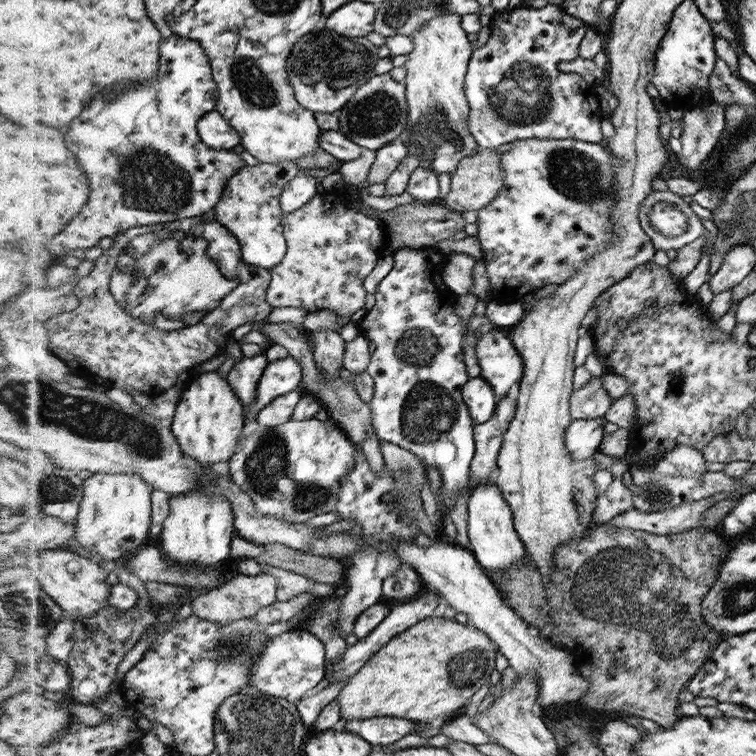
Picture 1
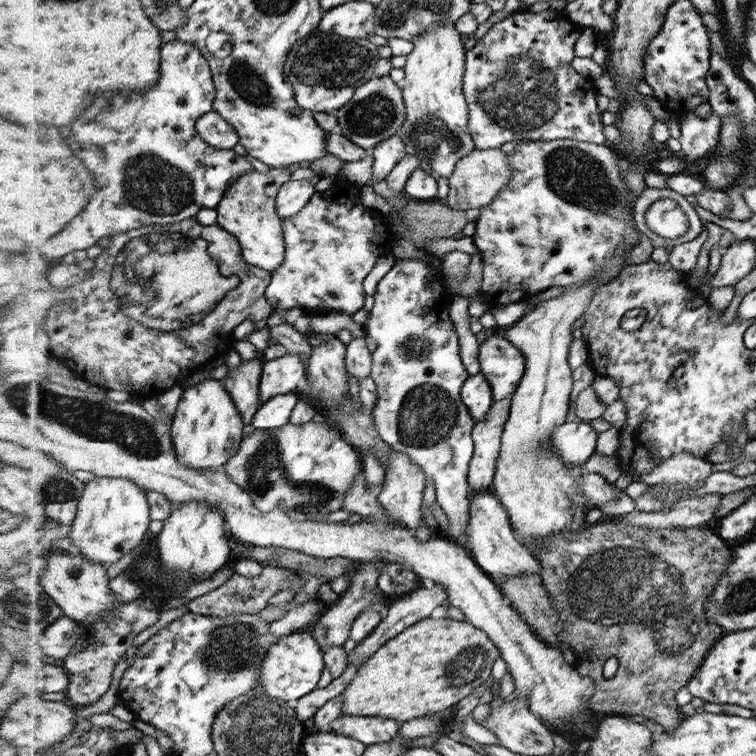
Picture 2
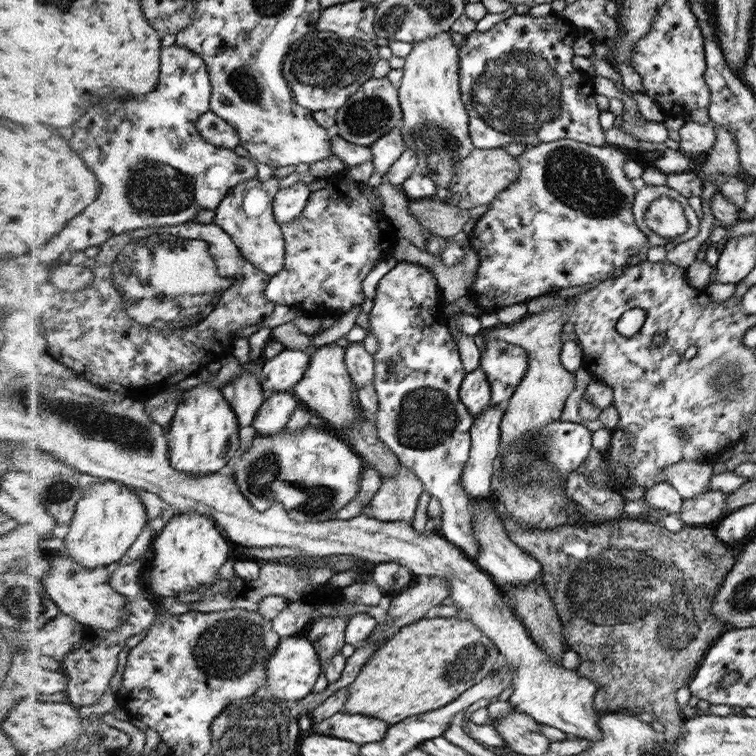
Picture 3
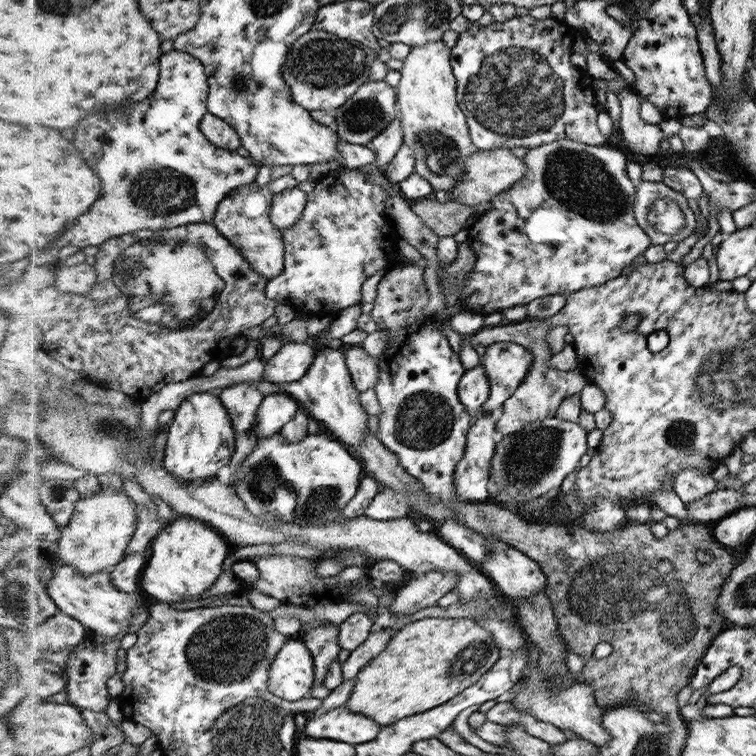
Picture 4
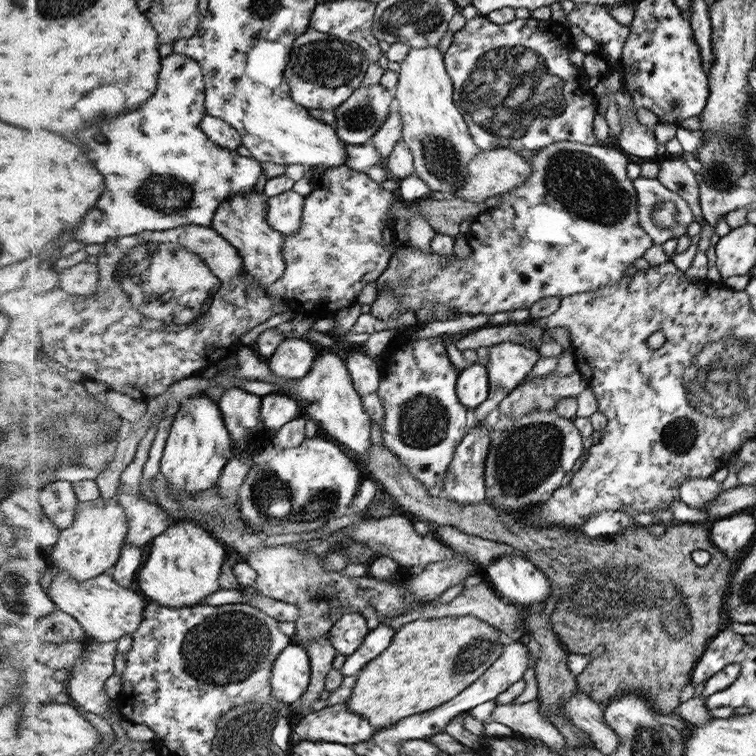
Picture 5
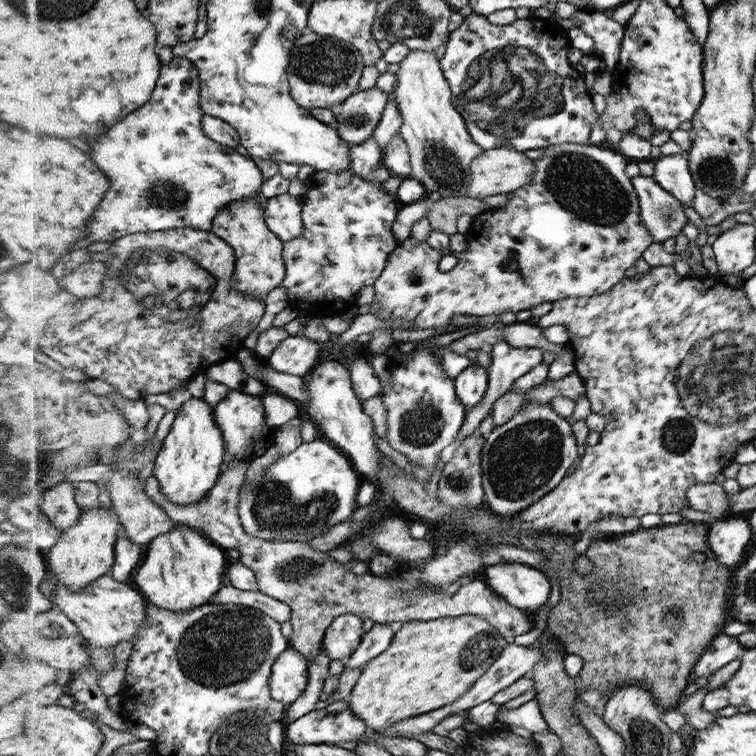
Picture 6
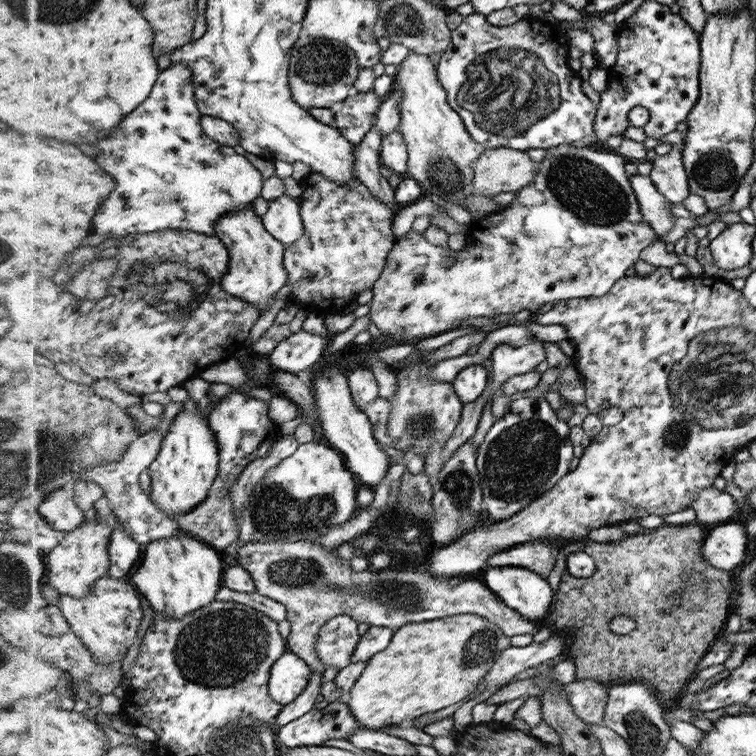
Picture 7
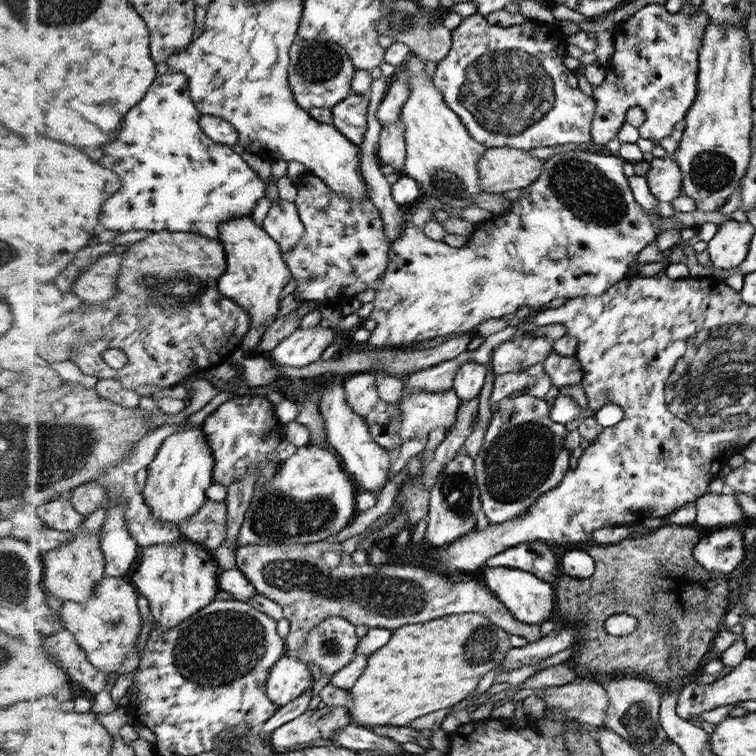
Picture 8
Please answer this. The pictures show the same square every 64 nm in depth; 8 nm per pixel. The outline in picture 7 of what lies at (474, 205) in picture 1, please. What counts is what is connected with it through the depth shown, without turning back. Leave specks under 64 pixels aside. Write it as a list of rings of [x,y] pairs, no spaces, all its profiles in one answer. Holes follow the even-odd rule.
[[[508,147],[486,149],[479,159],[473,163],[475,178],[473,179],[473,194],[494,197],[501,192],[516,193],[528,187],[539,172],[539,165],[530,159],[527,151],[516,150]]]

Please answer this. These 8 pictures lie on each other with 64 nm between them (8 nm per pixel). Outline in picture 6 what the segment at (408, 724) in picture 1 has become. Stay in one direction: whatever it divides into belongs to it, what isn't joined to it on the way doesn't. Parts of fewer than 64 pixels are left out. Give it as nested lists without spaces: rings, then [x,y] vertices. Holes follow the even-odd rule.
[[[338,700],[325,708],[312,710],[298,720],[285,726],[285,740],[292,744],[334,744],[335,742],[358,741],[368,730],[366,721],[360,720],[350,709],[347,700]]]

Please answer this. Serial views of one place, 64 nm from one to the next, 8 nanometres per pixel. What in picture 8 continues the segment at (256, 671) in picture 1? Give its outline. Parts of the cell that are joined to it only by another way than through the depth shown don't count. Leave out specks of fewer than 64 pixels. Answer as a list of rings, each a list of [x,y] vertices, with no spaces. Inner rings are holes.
[[[285,654],[272,670],[267,691],[276,704],[284,706],[299,698],[312,686],[312,674],[309,665]]]

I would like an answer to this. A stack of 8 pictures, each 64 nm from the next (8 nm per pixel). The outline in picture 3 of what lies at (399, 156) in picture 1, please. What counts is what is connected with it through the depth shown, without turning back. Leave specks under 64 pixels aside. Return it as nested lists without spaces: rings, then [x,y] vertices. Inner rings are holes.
[[[399,128],[381,136],[374,144],[369,146],[373,154],[371,161],[373,162],[375,172],[379,172],[384,176],[392,164],[399,159],[405,148],[405,142]]]

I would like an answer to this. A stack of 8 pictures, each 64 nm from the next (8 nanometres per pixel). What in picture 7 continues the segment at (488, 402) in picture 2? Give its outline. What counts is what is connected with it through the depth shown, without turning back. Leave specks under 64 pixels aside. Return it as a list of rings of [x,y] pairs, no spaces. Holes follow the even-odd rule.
[[[470,365],[463,368],[452,382],[455,393],[463,405],[476,402],[487,389],[488,372],[482,365]]]

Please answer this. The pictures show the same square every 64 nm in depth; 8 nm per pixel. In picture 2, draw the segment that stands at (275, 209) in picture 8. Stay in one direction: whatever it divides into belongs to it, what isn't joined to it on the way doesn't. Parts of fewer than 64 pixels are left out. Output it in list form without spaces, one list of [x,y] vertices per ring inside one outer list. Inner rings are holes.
[[[310,179],[290,180],[280,188],[278,196],[279,217],[289,220],[299,214],[315,195],[315,181]]]

